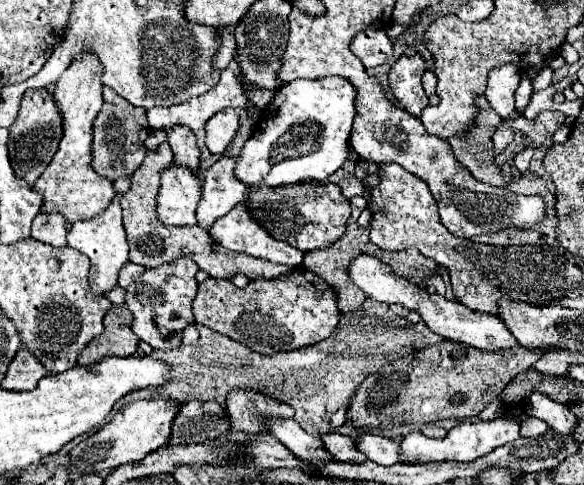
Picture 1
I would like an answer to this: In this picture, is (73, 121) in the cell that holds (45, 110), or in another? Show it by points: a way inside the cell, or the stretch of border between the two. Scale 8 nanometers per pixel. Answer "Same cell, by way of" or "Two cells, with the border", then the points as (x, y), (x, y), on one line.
Two cells, with the border (33, 185), (48, 167), (56, 152), (58, 152), (61, 137), (64, 133), (63, 119), (61, 119), (61, 112), (57, 107), (53, 93)

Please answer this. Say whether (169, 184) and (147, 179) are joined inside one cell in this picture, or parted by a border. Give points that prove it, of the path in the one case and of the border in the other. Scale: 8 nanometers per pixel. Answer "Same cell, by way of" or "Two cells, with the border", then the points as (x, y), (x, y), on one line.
Two cells, with the border (173, 161), (160, 174), (159, 190), (156, 196), (156, 218), (161, 223), (165, 223), (165, 225), (175, 227), (196, 225)

